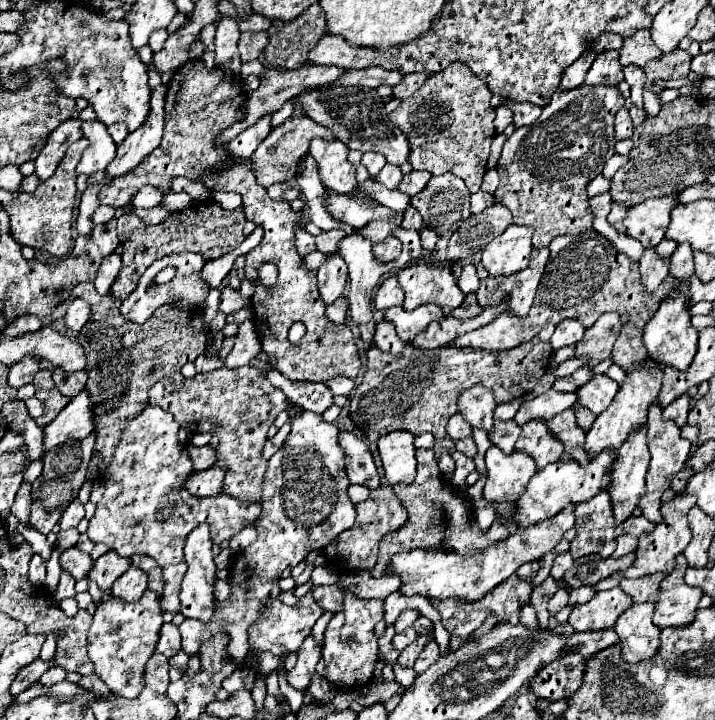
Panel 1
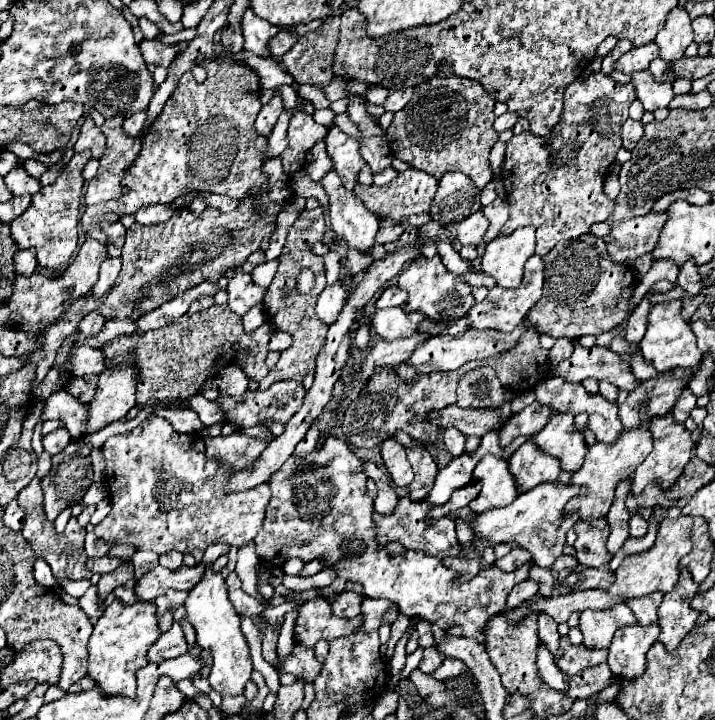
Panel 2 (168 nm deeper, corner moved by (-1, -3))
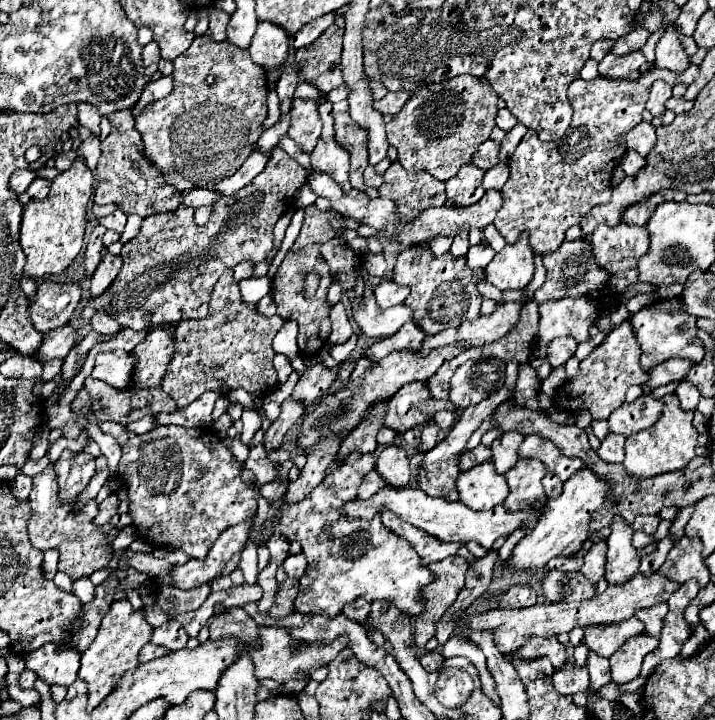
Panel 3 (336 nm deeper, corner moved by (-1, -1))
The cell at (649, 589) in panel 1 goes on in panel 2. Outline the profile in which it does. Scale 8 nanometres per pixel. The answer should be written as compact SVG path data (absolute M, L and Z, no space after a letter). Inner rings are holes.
M655 591L655 593L651 593L651 595L627 599L625 603L627 603L627 607L635 613L637 623L649 625L649 623L655 623L655 621L657 621L657 607L659 607L659 603L661 603L661 597L663 597L663 593L661 593L661 591Z

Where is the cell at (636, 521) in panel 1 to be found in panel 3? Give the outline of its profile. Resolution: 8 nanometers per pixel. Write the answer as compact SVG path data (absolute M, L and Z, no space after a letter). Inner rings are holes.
M639 515L639 517L635 517L635 521L633 521L633 529L635 531L645 531L647 535L655 535L655 531L657 531L657 527L659 527L659 521L661 521L661 517L659 515Z

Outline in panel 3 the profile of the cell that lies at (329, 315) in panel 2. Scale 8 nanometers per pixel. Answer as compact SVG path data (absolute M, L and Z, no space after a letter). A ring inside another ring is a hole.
M337 303L329 309L329 319L331 319L331 333L329 333L329 343L347 343L353 335L353 329L351 329L351 323L347 319L347 313L345 313L345 307L343 303Z

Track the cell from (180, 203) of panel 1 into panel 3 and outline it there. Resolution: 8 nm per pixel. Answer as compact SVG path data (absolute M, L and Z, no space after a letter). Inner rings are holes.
M129 215L127 225L125 225L123 233L121 233L121 243L127 243L127 241L131 241L133 237L137 237L139 227L141 227L141 221L143 221L143 219L141 219L139 215Z

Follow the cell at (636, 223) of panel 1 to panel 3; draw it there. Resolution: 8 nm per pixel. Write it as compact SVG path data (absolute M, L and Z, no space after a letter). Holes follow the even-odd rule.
M619 223L617 227L599 225L589 241L597 267L609 273L635 267L649 249L647 229L627 223Z

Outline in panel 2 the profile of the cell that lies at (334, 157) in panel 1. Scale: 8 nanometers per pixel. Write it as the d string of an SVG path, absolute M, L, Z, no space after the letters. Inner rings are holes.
M331 127L329 135L325 137L325 145L327 145L327 155L333 161L335 173L341 177L343 187L351 191L357 185L357 175L361 167L365 165L359 153L359 143L349 135L345 135L339 127Z

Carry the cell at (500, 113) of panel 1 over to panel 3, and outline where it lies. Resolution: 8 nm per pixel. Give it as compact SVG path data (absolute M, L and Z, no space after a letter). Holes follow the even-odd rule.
M507 107L499 109L499 113L497 113L497 127L501 127L503 131L509 131L515 125L517 125L517 117Z

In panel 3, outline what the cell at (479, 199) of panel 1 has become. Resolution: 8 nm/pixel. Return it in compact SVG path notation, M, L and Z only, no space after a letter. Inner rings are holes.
M497 163L495 167L487 169L485 179L483 179L483 187L485 189L503 189L503 185L509 179L509 163Z

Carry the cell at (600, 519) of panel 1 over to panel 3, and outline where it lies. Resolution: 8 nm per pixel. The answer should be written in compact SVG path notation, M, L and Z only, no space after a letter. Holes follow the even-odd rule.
M597 541L593 543L593 547L587 551L587 555L583 557L583 567L581 567L581 573L593 583L597 585L599 579L603 577L605 573L605 553L607 553L607 545L605 541Z

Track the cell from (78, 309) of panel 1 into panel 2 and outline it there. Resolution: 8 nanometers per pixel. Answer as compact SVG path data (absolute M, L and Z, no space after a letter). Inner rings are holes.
M93 311L93 313L89 313L89 315L85 315L85 317L81 319L81 323L79 323L79 327L77 327L77 333L87 335L87 337L89 337L89 335L95 335L95 333L101 331L103 323L105 323L103 315L99 315L97 311Z

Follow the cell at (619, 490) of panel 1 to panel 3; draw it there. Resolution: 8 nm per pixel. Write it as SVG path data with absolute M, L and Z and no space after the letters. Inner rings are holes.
M615 517L611 525L611 535L607 539L607 569L605 579L609 585L623 585L627 583L639 569L639 553L631 545L633 529L621 519Z

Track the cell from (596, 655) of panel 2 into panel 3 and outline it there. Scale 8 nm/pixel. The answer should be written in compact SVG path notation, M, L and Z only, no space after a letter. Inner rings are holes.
M567 663L559 673L553 673L553 689L561 695L575 695L589 687L589 673L587 669Z

